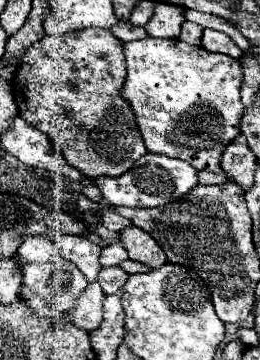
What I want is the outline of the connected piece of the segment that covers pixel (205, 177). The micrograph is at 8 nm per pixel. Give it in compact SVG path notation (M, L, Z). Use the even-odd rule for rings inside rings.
M205 169L199 171L199 183L203 183L203 185L221 185L225 181L229 181L225 177L225 173L211 173L211 171L205 171Z

